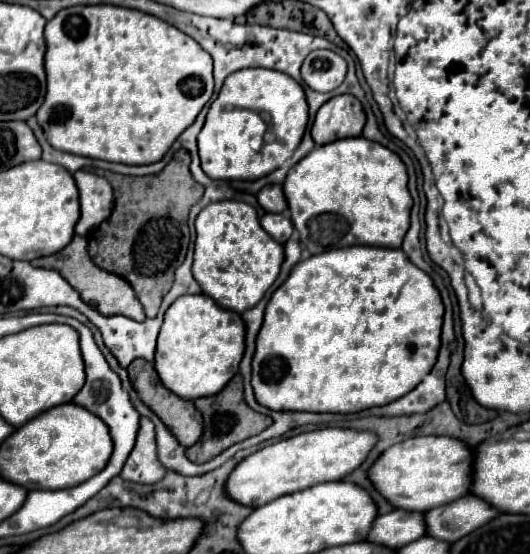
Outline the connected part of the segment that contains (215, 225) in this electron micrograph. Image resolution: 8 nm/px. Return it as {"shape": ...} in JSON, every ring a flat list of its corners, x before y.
{"shape":[[219,201,197,215,193,277,219,307,243,313,255,307,273,285,283,263,283,247,259,225,257,211,243,201]]}

